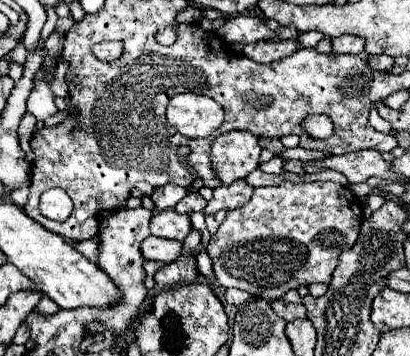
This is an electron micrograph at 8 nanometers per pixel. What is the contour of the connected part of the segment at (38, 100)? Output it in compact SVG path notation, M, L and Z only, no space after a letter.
M37 80L33 86L31 96L27 98L27 112L31 112L37 120L47 120L57 112L57 106L53 102L53 92L47 86L47 82Z

